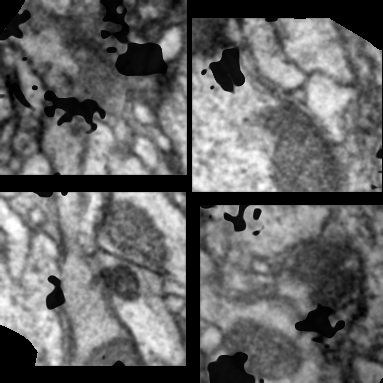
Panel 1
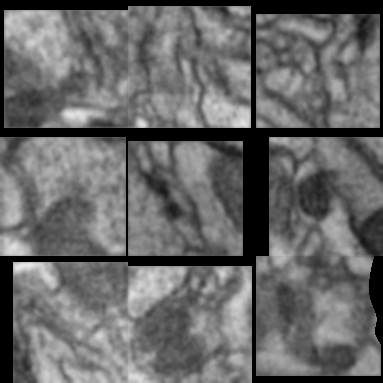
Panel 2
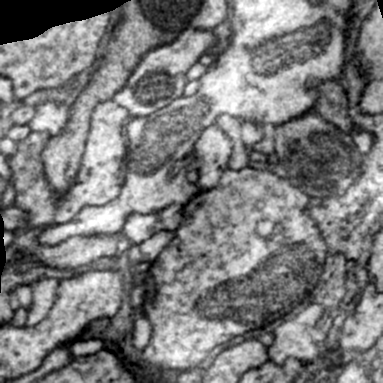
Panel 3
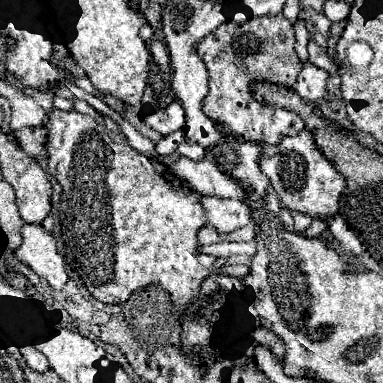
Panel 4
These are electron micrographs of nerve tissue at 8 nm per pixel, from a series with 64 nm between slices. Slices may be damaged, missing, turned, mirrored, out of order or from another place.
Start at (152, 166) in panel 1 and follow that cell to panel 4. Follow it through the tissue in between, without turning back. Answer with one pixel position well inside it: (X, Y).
(170, 118)

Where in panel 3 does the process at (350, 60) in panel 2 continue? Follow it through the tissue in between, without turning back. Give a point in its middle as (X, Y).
(3, 86)

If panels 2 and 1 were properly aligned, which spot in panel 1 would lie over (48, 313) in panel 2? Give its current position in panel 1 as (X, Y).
(363, 148)

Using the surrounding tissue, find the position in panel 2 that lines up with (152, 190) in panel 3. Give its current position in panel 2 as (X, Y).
(191, 167)

